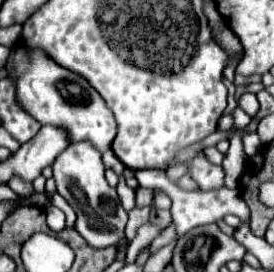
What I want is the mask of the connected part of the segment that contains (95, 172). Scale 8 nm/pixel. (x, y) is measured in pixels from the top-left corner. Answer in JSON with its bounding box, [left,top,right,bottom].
[53,142,127,248]

